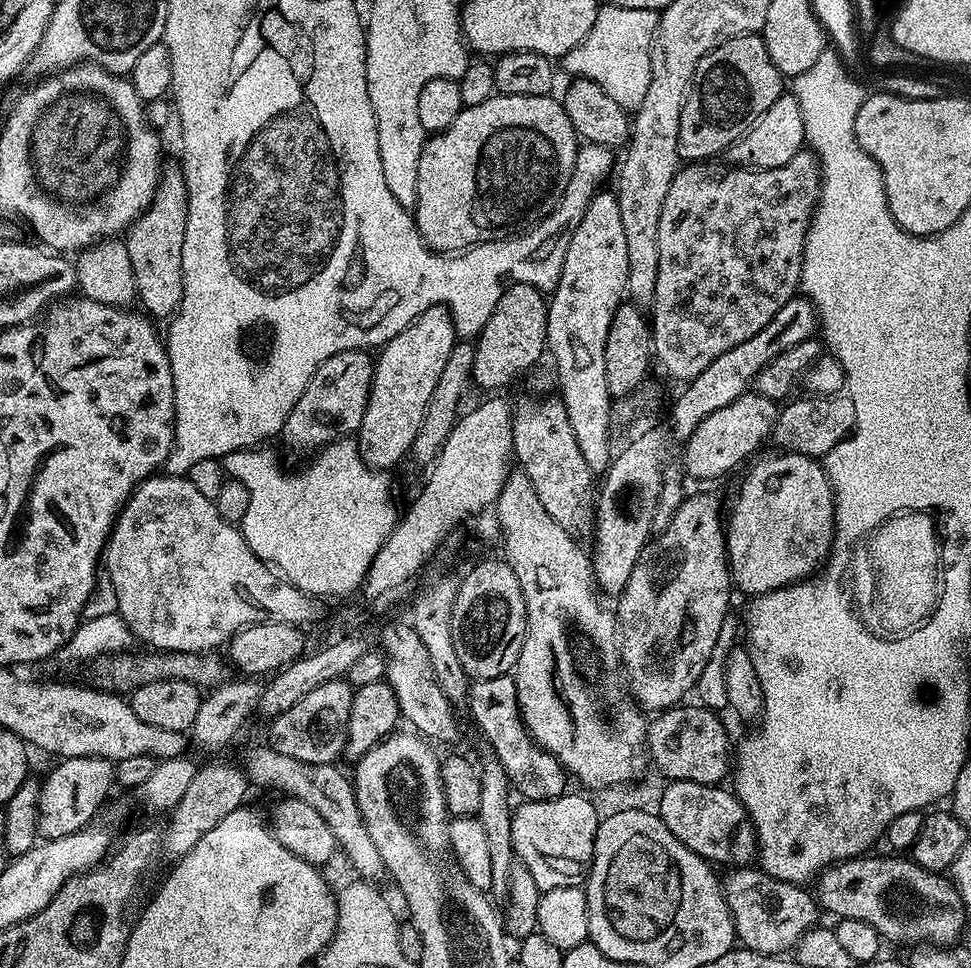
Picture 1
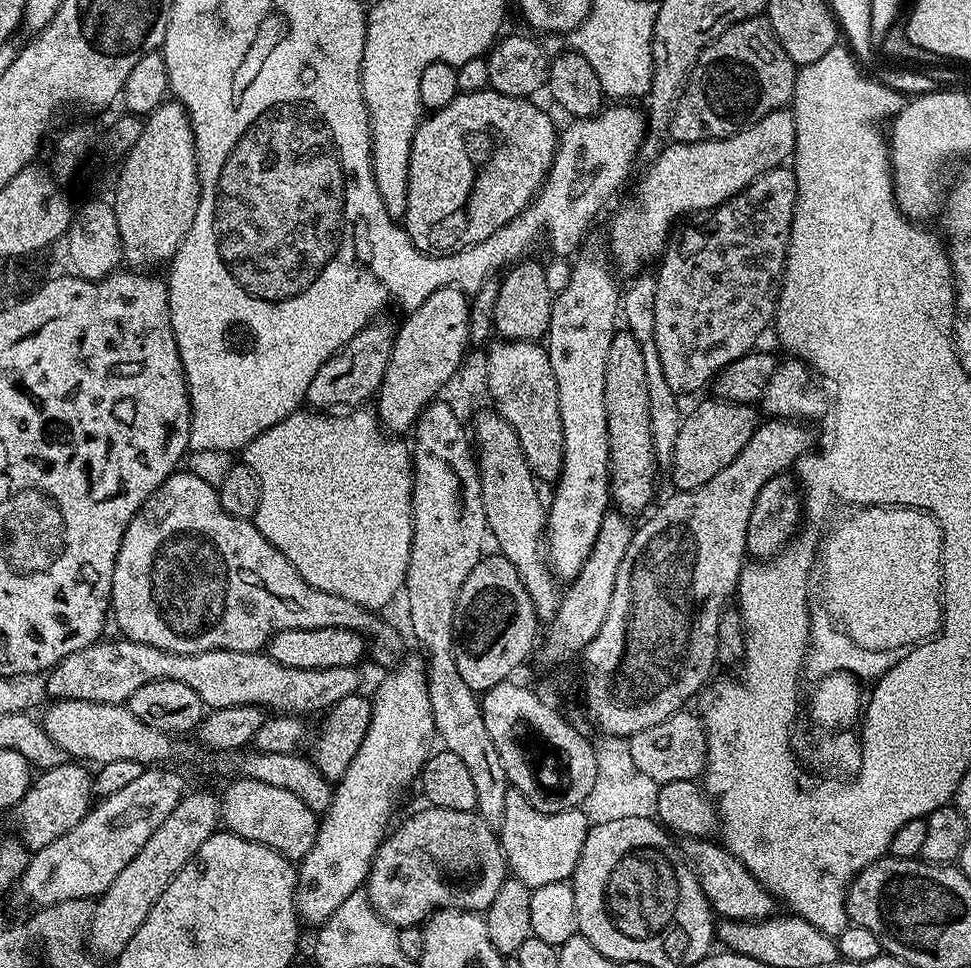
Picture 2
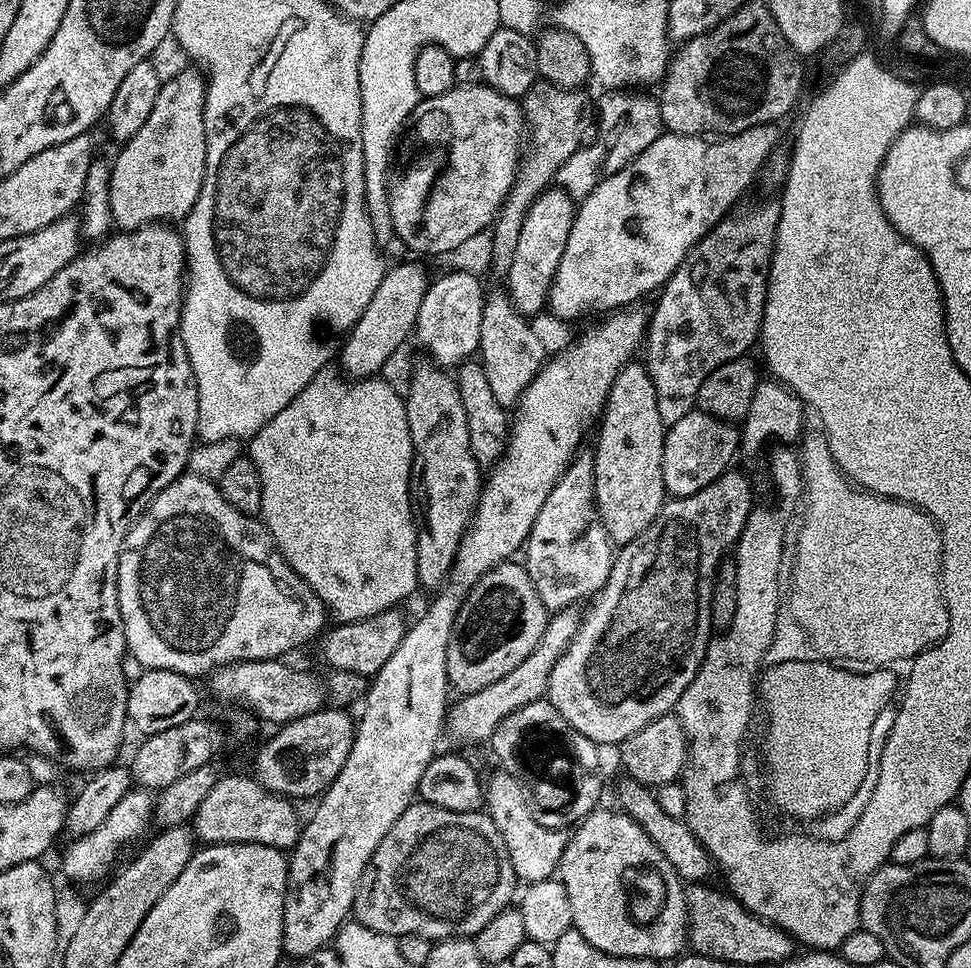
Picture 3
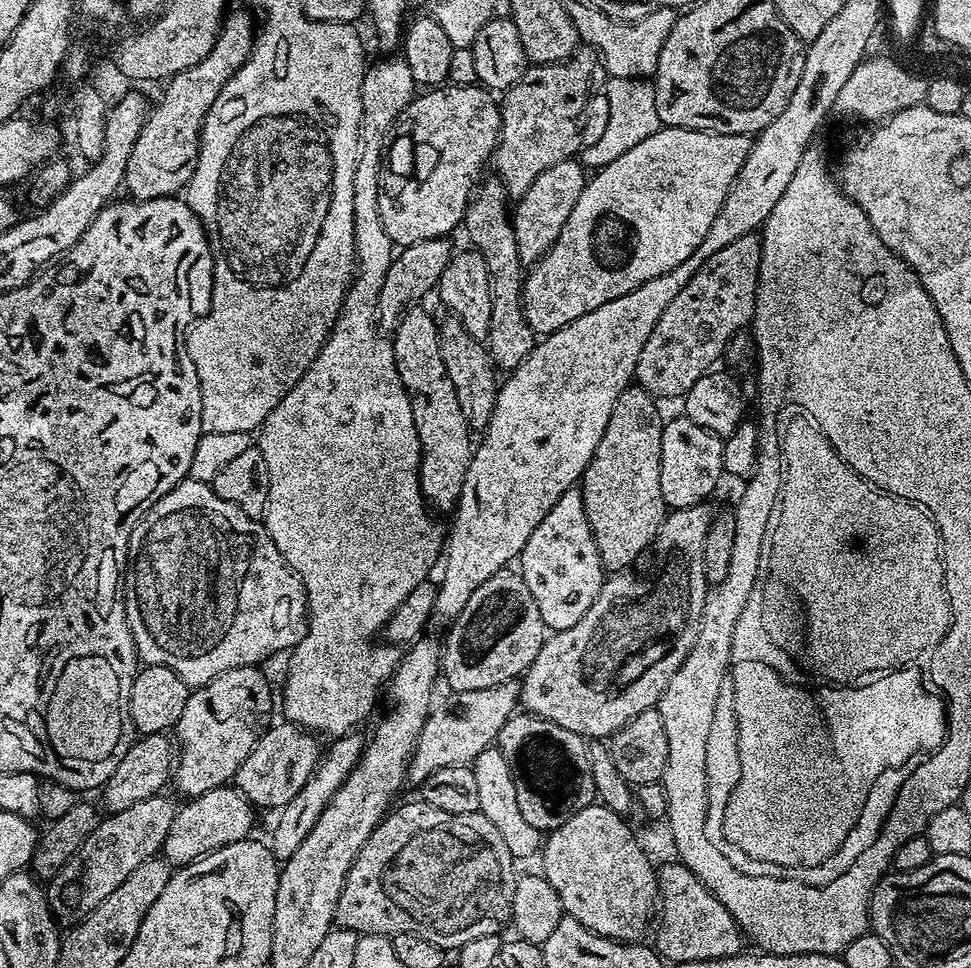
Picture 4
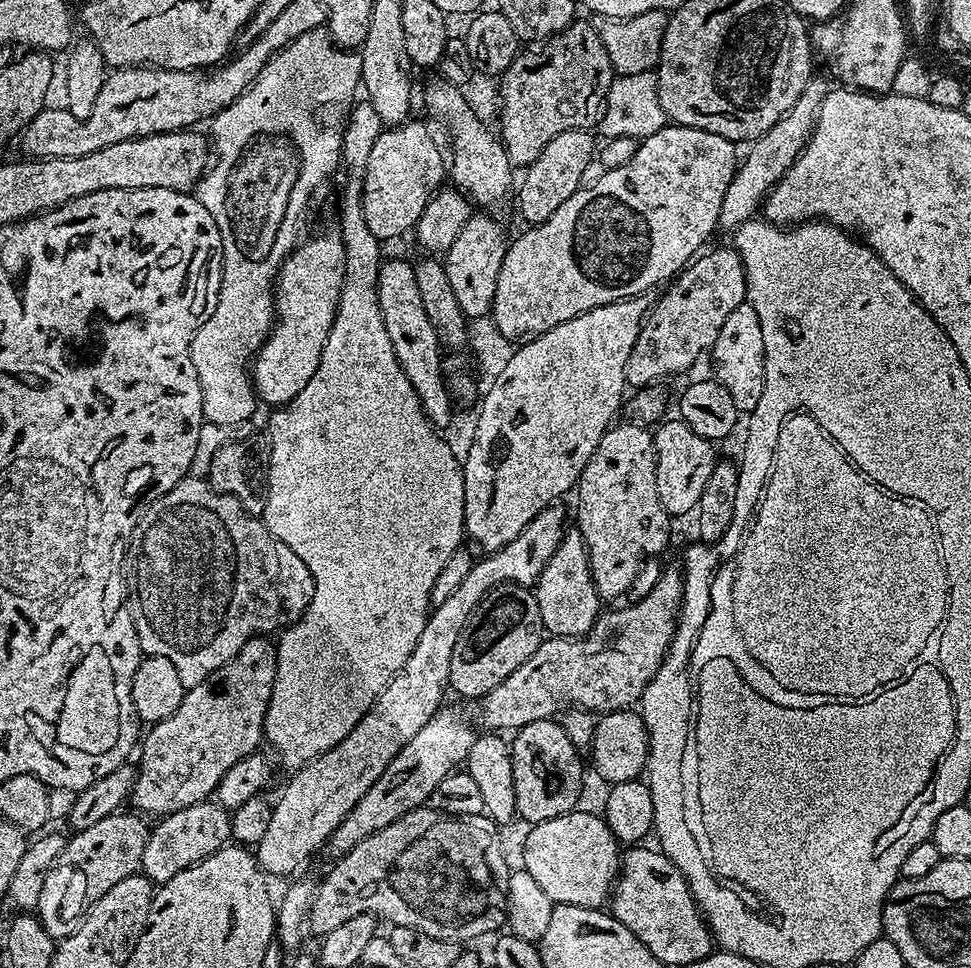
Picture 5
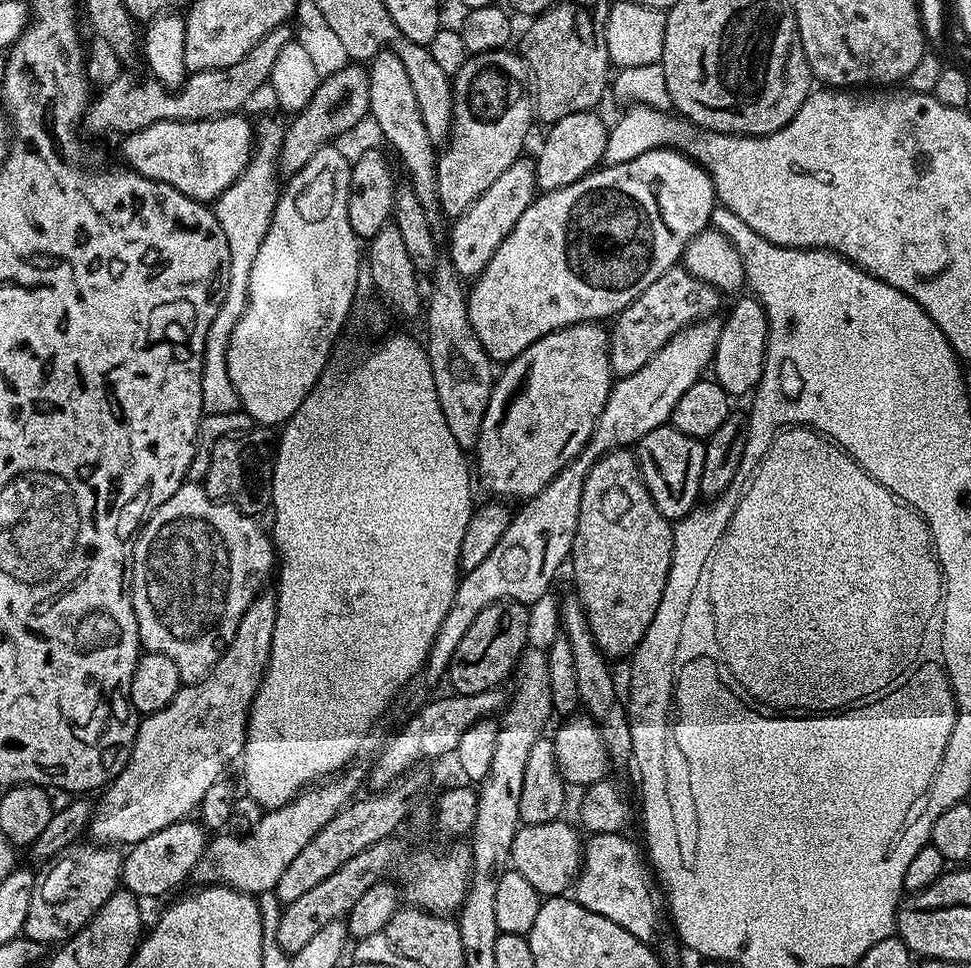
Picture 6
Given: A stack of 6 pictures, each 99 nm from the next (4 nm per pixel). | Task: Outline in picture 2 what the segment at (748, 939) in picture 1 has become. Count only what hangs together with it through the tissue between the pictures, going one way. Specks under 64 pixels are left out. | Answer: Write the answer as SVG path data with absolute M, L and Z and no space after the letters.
M699 836L681 841L678 847L684 863L695 874L698 886L702 886L702 894L706 894L708 905L717 917L725 920L767 920L777 915L778 901L746 870L742 862L738 862L738 858L734 858L734 854L730 854L723 843Z

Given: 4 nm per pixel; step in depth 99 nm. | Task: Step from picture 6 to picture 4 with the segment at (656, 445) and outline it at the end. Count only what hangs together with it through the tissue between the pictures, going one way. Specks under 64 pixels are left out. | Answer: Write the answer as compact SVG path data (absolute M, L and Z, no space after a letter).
M677 414L673 420L669 419L665 423L664 429L662 430L662 462L660 463L660 481L662 482L662 498L664 499L665 505L669 509L673 508L685 508L686 506L694 506L695 504L703 504L709 499L708 495L716 488L716 483L719 482L720 476L725 475L723 466L723 448L724 440L721 437L715 436L710 430L702 430L702 426L698 426L698 422L690 422L690 418L683 414Z

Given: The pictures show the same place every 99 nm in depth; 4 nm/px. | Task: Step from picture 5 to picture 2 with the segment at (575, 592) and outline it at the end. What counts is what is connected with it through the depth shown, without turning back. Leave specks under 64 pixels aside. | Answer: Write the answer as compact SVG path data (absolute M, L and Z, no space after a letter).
M585 247L575 257L576 265L568 276L568 285L555 293L552 301L552 317L546 333L546 347L550 366L554 370L554 378L558 386L558 406L562 418L562 470L555 480L556 493L552 496L552 504L546 508L546 563L557 581L570 582L582 570L582 566L590 558L590 550L594 550L594 538L598 538L598 530L602 526L604 513L610 508L610 442L606 426L606 354L610 350L610 342L618 331L618 313L622 308L622 288L616 285L617 273L610 267L609 257L600 248Z

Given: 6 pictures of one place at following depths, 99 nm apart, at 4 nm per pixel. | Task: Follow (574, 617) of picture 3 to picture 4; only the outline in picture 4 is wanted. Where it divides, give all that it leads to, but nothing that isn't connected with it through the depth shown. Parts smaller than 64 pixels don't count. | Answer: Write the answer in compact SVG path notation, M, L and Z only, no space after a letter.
M519 679L507 680L486 690L449 691L444 701L437 703L429 712L420 736L416 740L416 749L408 765L407 779L413 785L420 785L434 770L446 766L471 765L482 754L482 750L497 743L505 722L517 711L520 704Z

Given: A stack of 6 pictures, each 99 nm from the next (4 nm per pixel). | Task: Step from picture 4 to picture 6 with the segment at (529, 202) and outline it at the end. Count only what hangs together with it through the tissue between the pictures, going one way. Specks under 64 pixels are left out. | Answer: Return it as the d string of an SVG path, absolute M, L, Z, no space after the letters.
M599 111L579 112L578 114L566 114L566 118L555 121L540 148L540 153L534 156L536 165L536 187L540 192L553 192L562 186L570 186L578 182L587 172L593 171L603 161L606 142L608 141L609 125L599 116Z

